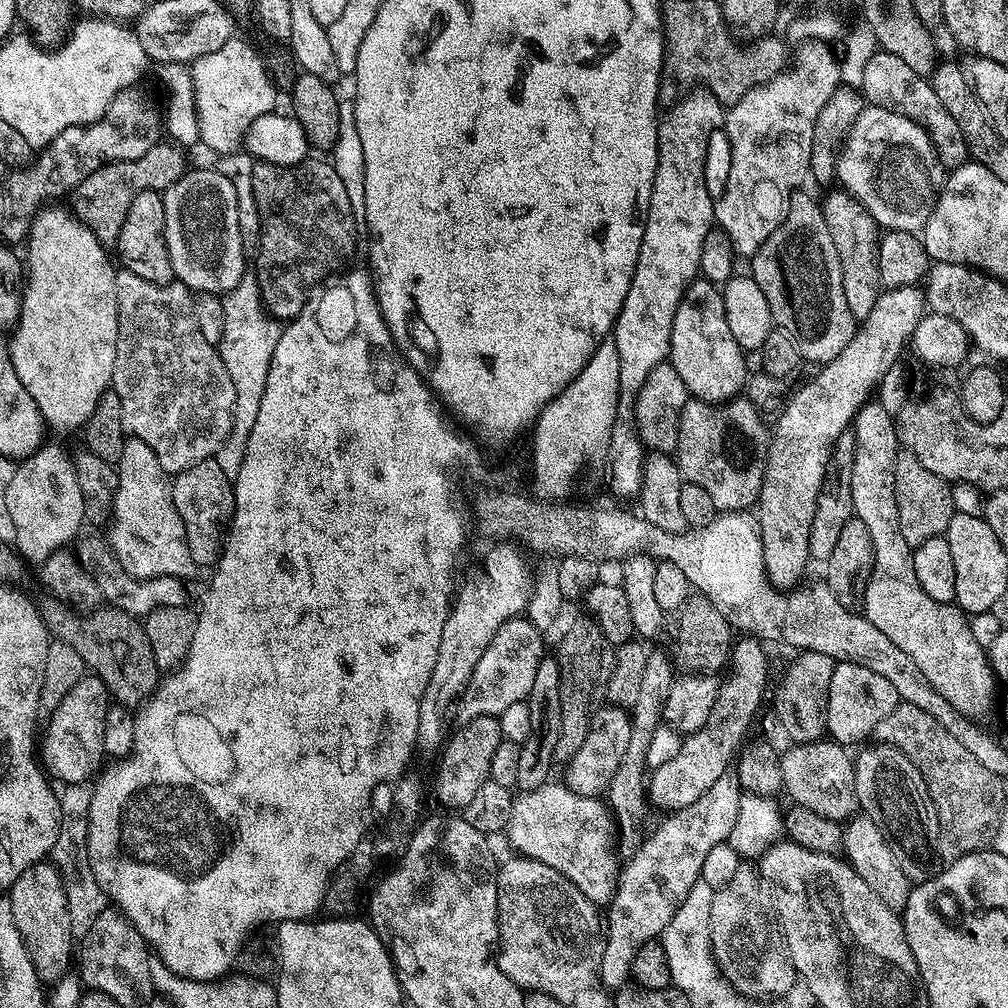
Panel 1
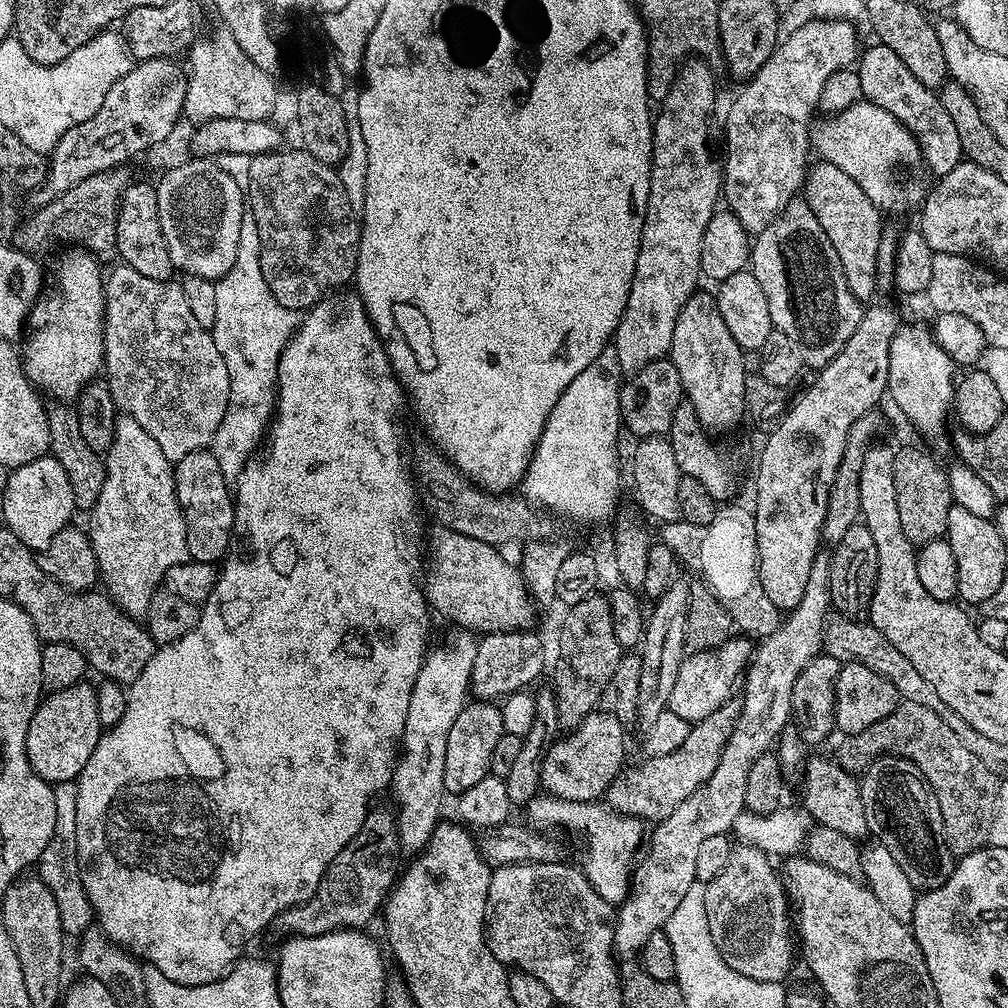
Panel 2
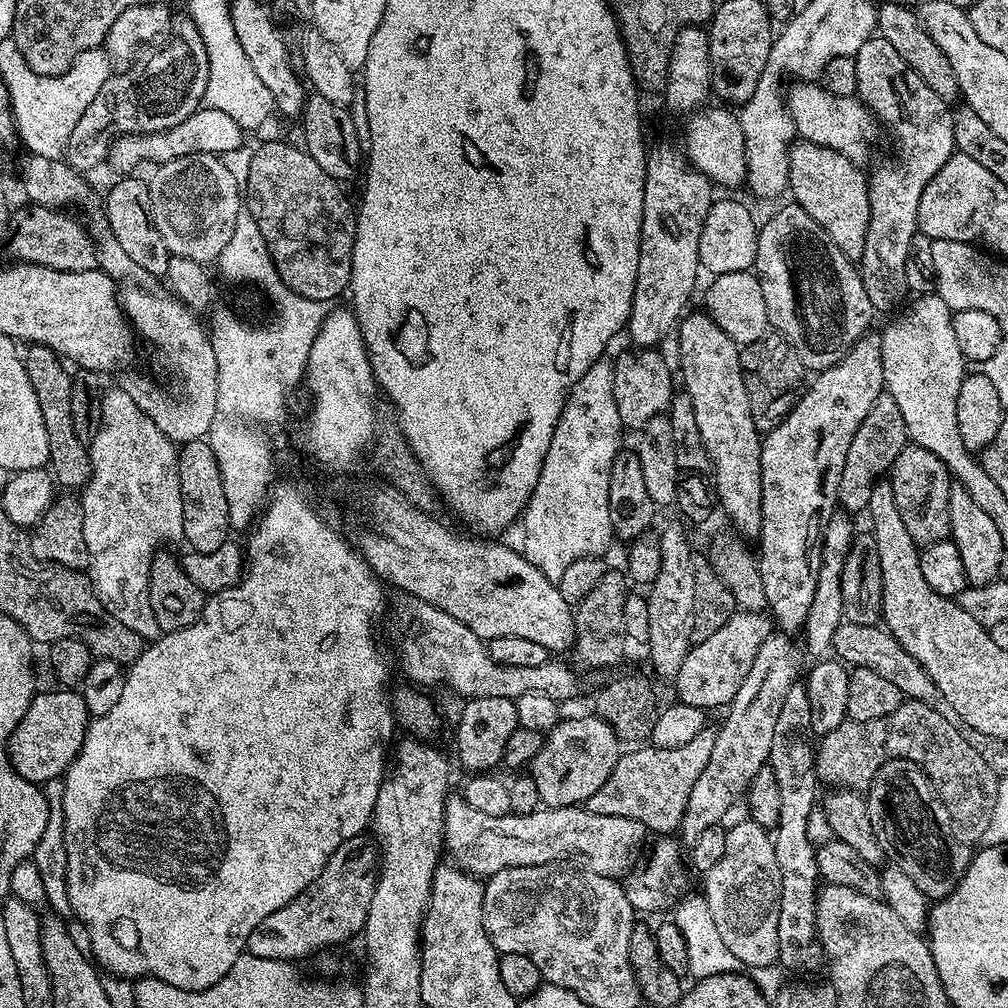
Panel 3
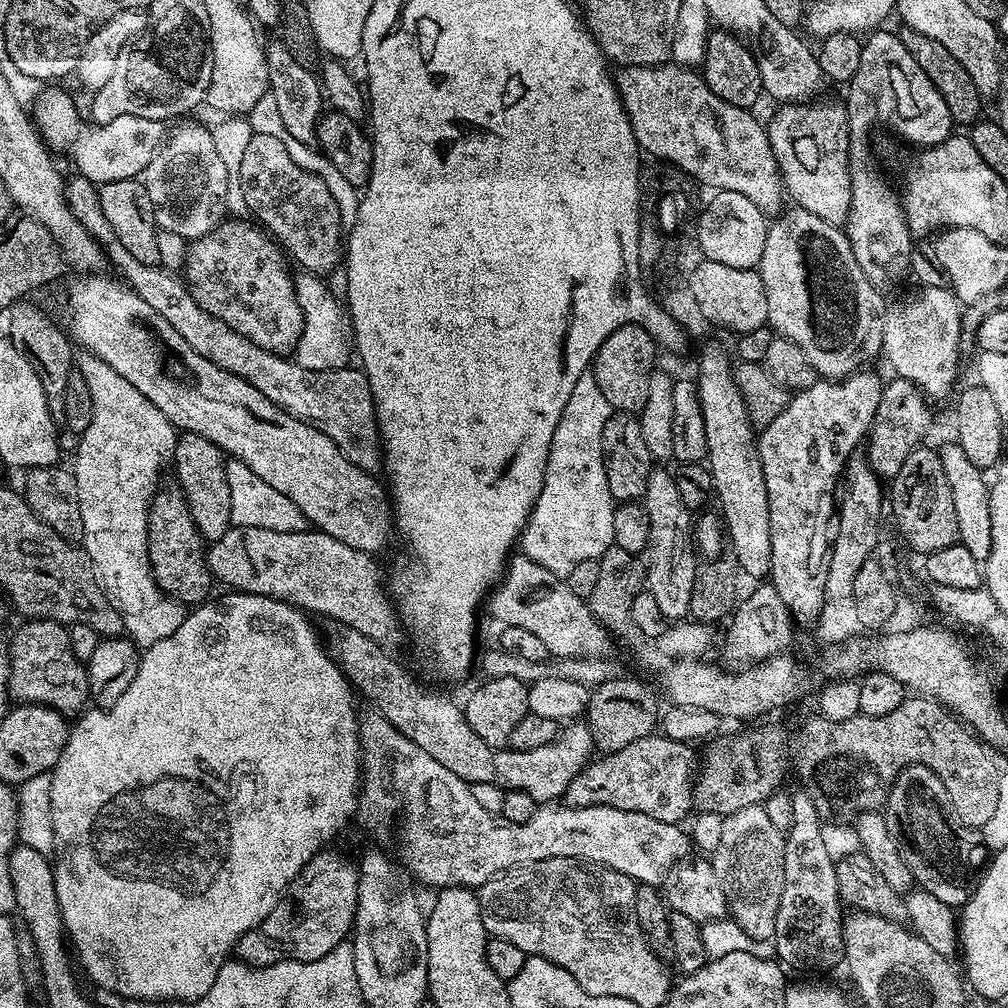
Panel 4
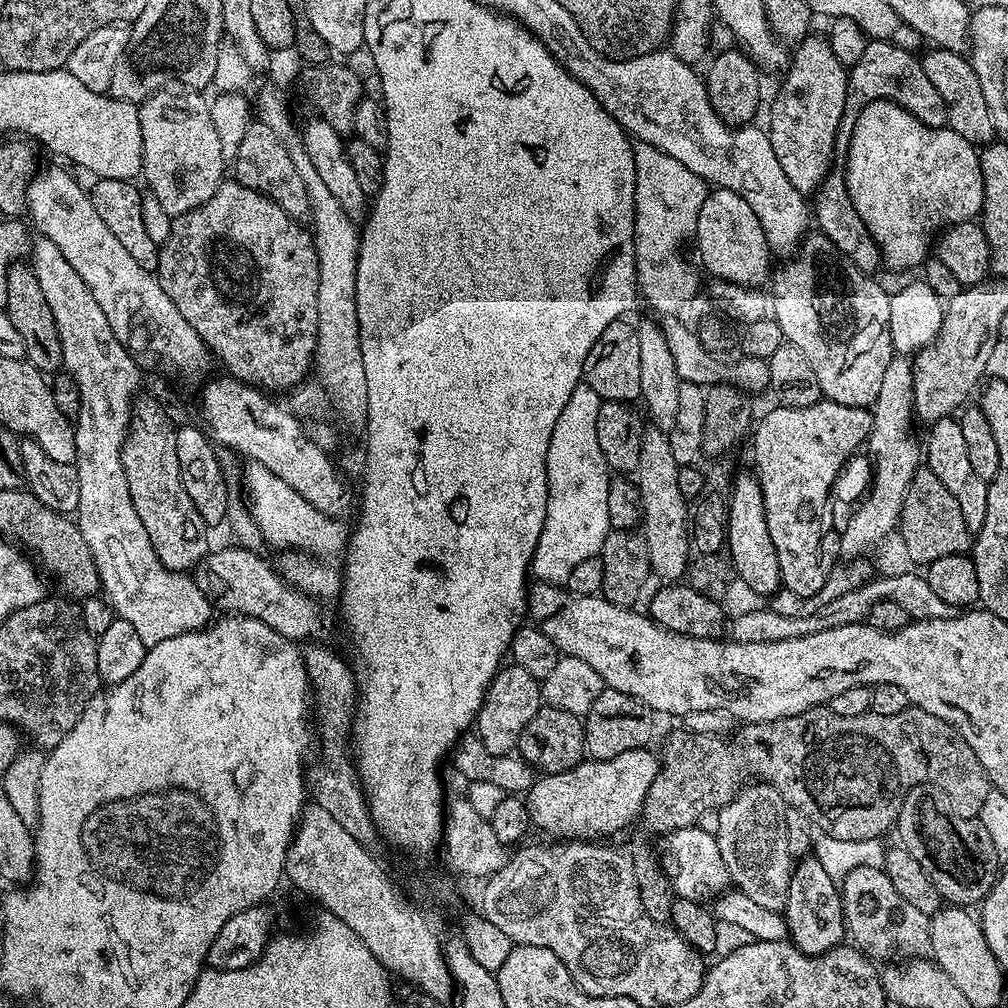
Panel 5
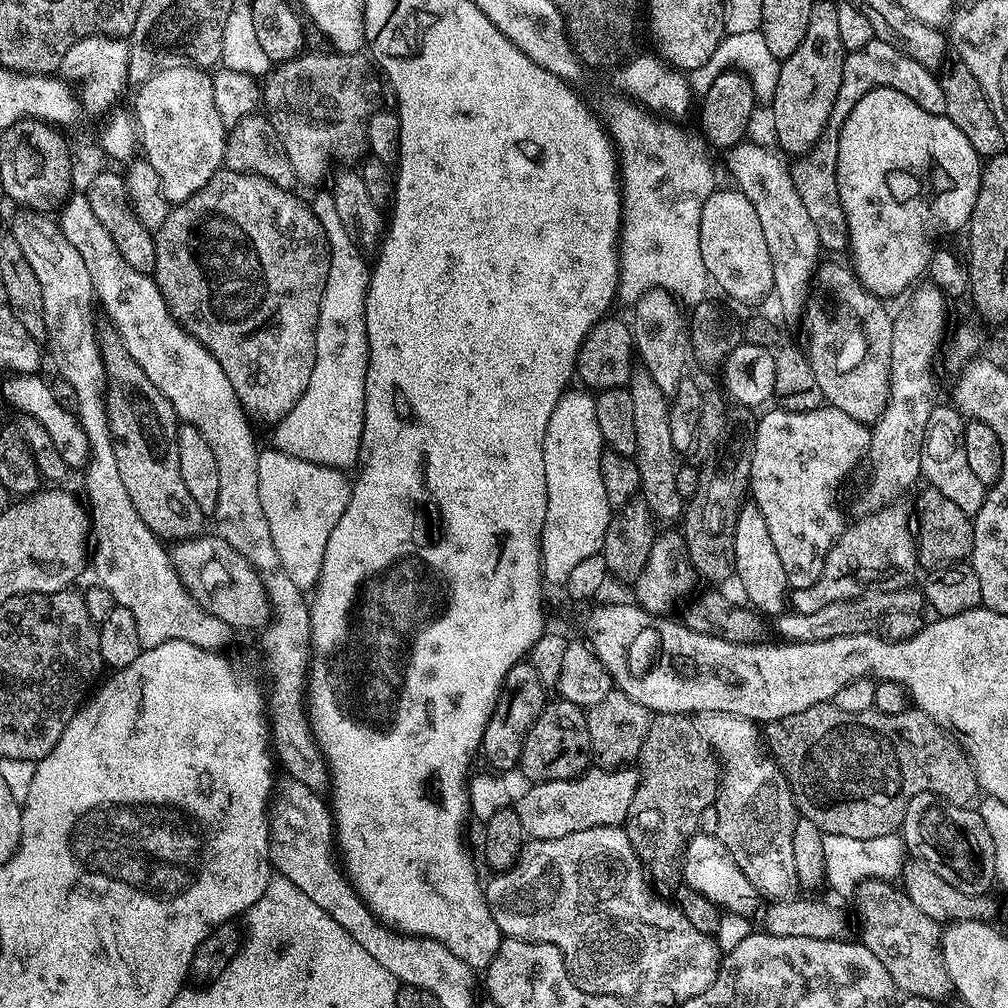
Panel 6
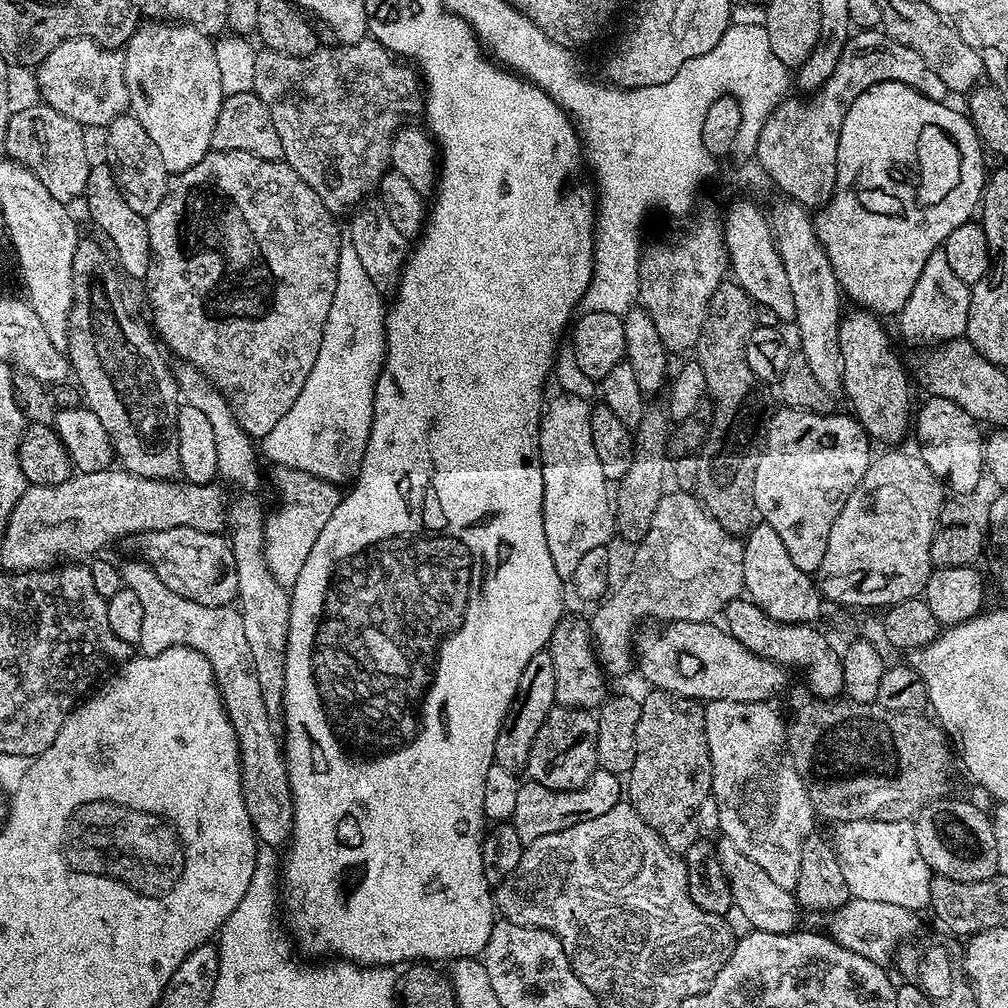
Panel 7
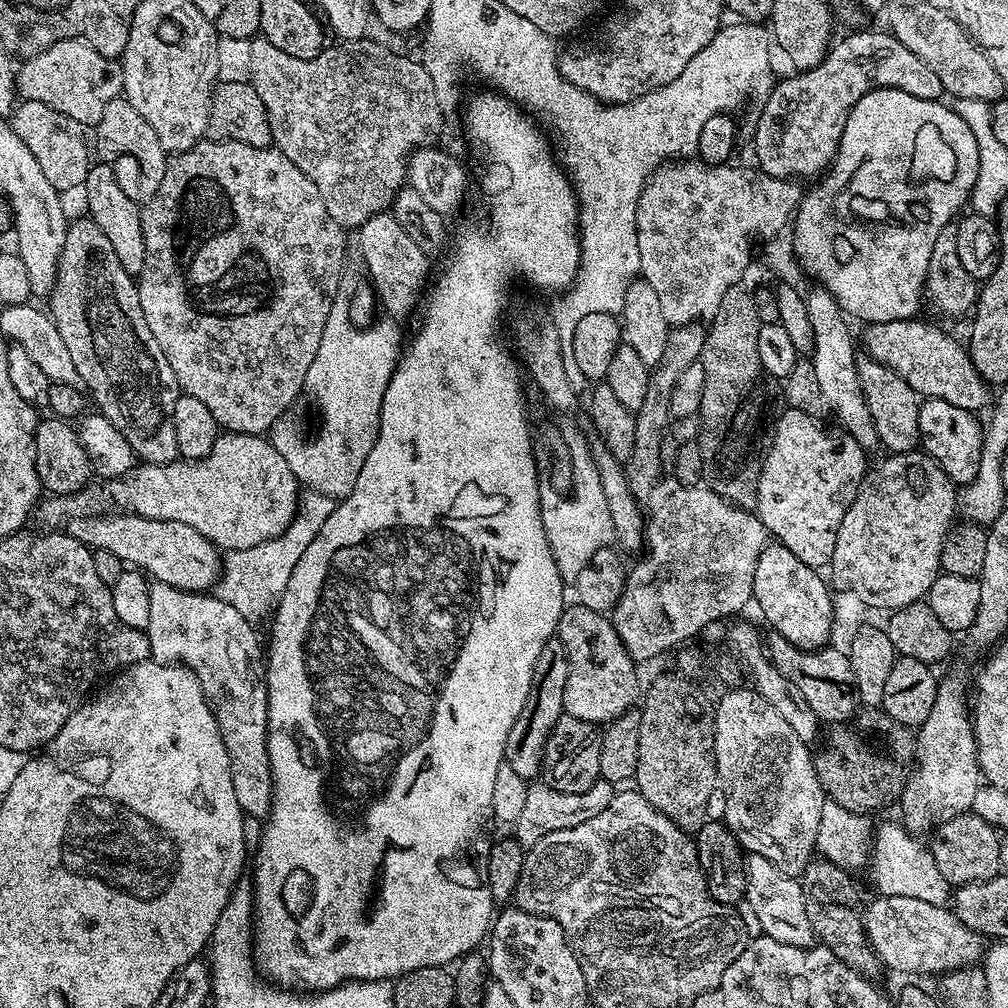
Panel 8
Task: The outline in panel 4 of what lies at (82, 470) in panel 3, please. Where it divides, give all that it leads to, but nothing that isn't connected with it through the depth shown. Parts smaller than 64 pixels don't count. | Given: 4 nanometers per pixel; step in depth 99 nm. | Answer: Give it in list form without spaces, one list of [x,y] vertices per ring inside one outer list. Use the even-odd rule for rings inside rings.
[[[21,298],[12,305],[7,313],[8,329],[6,335],[12,341],[13,346],[24,355],[30,362],[30,366],[34,366],[34,374],[38,374],[38,382],[42,382],[42,390],[48,399],[48,409],[53,420],[60,422],[64,419],[64,395],[66,394],[66,381],[70,378],[70,374],[74,371],[74,356],[72,360],[73,341],[69,338],[63,327],[58,328],[52,324],[52,320],[39,308],[36,304],[31,304],[31,299]]]

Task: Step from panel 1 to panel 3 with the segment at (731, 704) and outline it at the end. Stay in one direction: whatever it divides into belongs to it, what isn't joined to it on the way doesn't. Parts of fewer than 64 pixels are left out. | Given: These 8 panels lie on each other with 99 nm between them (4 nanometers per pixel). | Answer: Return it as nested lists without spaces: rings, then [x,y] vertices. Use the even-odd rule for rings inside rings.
[[[706,726],[685,744],[640,746],[637,752],[625,751],[614,770],[610,770],[610,778],[606,778],[606,782],[602,782],[602,786],[590,794],[586,802],[588,811],[618,818],[634,818],[642,822],[649,833],[675,833],[684,821],[690,790],[694,790],[694,782],[698,782],[702,770],[706,770],[706,762],[710,762],[715,741],[716,728]]]

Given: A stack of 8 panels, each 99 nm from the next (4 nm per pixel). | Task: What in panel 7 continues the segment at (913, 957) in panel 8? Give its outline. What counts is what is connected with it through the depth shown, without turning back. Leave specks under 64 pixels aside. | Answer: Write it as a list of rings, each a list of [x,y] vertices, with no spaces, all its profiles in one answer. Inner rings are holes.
[[[850,898],[839,908],[831,911],[828,922],[828,934],[839,945],[845,946],[864,958],[870,958],[875,964],[887,965],[892,952],[918,930],[919,915],[898,904]]]

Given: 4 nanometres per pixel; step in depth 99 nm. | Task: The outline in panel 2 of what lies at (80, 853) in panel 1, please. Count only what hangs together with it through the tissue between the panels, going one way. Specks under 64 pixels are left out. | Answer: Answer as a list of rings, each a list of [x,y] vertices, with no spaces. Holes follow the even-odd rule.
[[[75,780],[55,785],[54,807],[58,813],[58,818],[54,818],[54,838],[50,838],[46,850],[42,850],[38,857],[38,878],[50,886],[50,894],[54,894],[54,902],[58,902],[58,914],[62,917],[65,937],[79,938],[84,931],[93,927],[94,913],[84,889],[78,862],[78,786]]]

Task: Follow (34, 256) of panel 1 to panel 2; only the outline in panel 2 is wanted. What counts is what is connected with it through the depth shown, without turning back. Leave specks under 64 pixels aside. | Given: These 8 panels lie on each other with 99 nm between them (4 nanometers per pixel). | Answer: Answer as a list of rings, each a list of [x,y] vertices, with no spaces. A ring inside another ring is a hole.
[[[72,250],[69,256],[64,256],[60,260],[60,265],[56,268],[56,292],[52,292],[43,297],[37,303],[36,307],[33,308],[30,317],[31,323],[34,325],[36,323],[36,329],[32,333],[29,331],[28,345],[22,348],[22,359],[24,361],[24,372],[28,376],[28,380],[33,384],[41,393],[47,394],[49,392],[53,397],[51,398],[56,402],[72,402],[79,397],[82,389],[87,386],[87,384],[92,383],[93,380],[97,379],[101,375],[102,369],[104,367],[104,281],[105,277],[100,276],[101,265],[98,263],[95,256],[83,251],[83,250]]]

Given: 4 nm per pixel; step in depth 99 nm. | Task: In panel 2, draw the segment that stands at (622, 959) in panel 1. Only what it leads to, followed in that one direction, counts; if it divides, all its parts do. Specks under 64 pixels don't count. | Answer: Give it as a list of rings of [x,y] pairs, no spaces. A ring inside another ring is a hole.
[[[821,550],[816,553],[814,566],[810,566],[810,578],[806,582],[806,591],[802,594],[802,602],[798,602],[796,608],[791,609],[783,617],[779,627],[763,637],[764,644],[755,649],[751,658],[751,663],[746,669],[746,677],[742,682],[744,696],[740,700],[740,717],[734,726],[734,734],[730,734],[730,742],[722,750],[722,758],[718,758],[718,766],[714,774],[701,788],[674,814],[667,816],[665,820],[659,821],[655,825],[656,833],[652,836],[652,845],[648,848],[648,853],[639,857],[634,871],[631,873],[631,888],[628,892],[628,898],[623,904],[619,905],[618,911],[614,916],[614,952],[617,957],[623,956],[635,957],[643,948],[646,938],[650,934],[661,931],[665,922],[678,910],[678,902],[686,898],[686,894],[697,883],[696,867],[698,866],[698,850],[702,847],[702,842],[706,838],[723,836],[733,831],[736,820],[740,817],[741,812],[745,811],[744,799],[746,798],[746,780],[749,777],[750,768],[754,762],[770,752],[770,749],[780,739],[780,731],[787,727],[792,715],[792,691],[794,682],[798,682],[798,674],[806,670],[806,666],[814,659],[821,655],[824,648],[824,634],[830,623],[830,615],[833,611],[832,599],[830,598],[830,555],[827,551]]]

